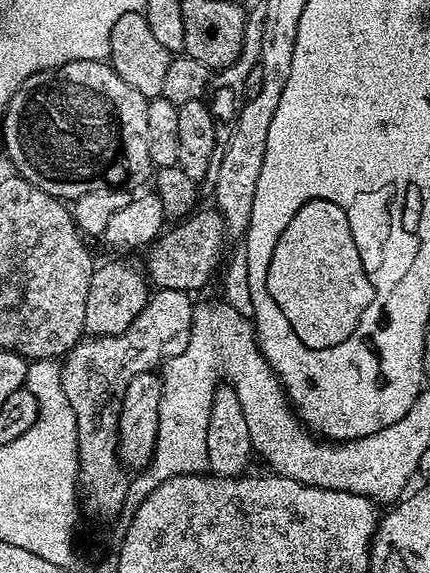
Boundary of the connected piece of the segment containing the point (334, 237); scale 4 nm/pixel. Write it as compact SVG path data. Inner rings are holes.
M323 198L304 203L284 228L271 256L268 290L287 317L297 343L309 350L331 350L343 343L355 330L374 295L344 210Z

